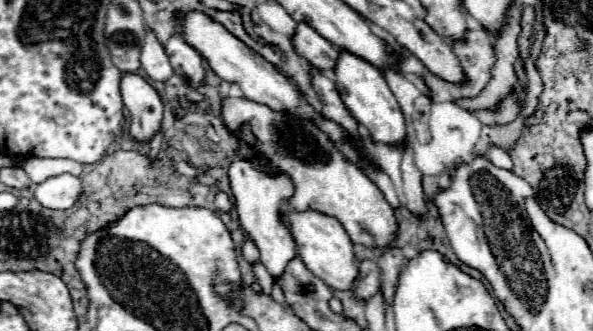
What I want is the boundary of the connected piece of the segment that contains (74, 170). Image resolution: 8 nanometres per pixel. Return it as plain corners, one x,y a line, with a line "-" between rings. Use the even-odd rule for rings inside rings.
28,157
24,161
24,171
30,177
34,185
46,181
48,177
70,173
70,175
80,175
82,173
82,163
72,161
72,159
42,159
42,157

